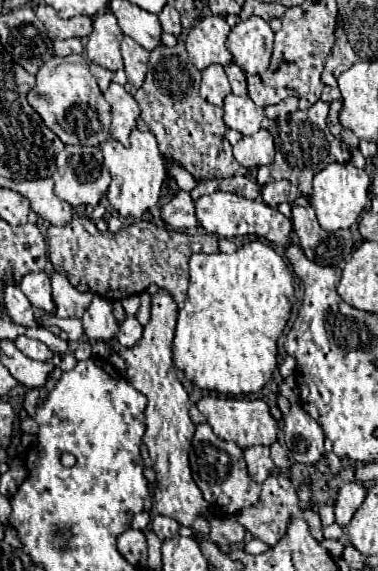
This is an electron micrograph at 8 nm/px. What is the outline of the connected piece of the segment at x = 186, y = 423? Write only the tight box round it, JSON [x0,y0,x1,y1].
[122,289,208,527]

